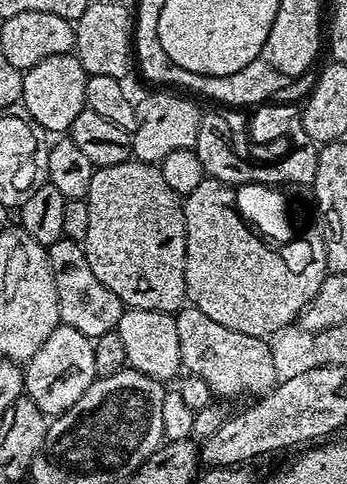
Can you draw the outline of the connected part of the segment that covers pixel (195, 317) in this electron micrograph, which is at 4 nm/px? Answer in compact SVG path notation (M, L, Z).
M191 304L176 311L175 329L179 335L182 367L203 380L218 399L237 398L241 393L264 396L277 385L277 359L266 339L223 328L223 324L211 320L211 316L203 316Z

